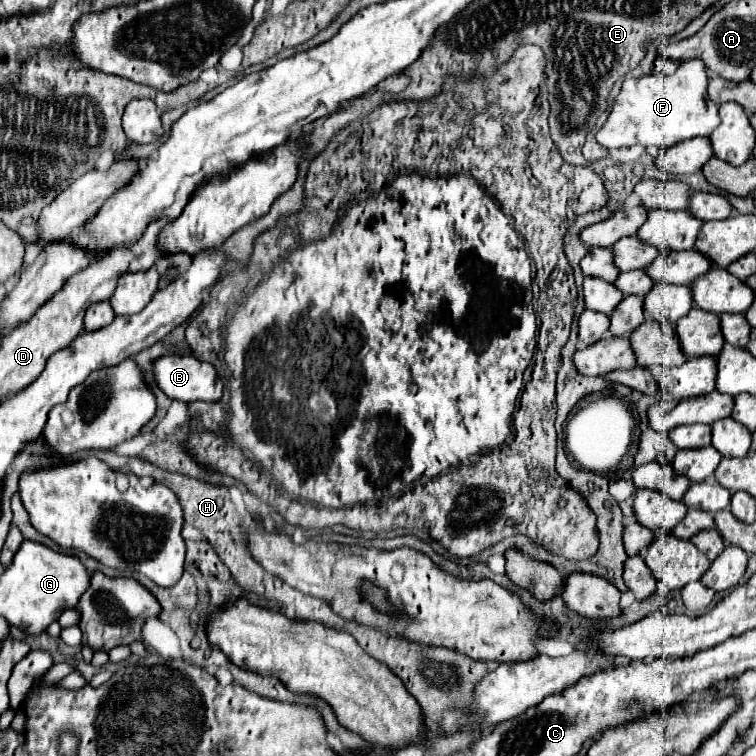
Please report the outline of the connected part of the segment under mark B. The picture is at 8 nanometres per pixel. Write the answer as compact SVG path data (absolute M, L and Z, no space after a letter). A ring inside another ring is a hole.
M163 355L155 359L153 379L169 399L185 403L219 401L223 393L215 367L191 355Z

